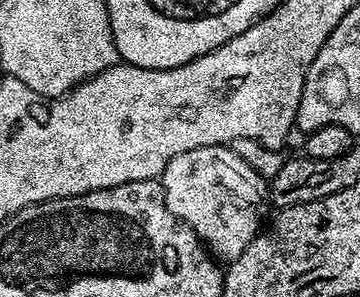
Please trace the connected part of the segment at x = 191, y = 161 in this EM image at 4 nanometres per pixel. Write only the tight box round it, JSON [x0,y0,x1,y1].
[159,145,271,261]

